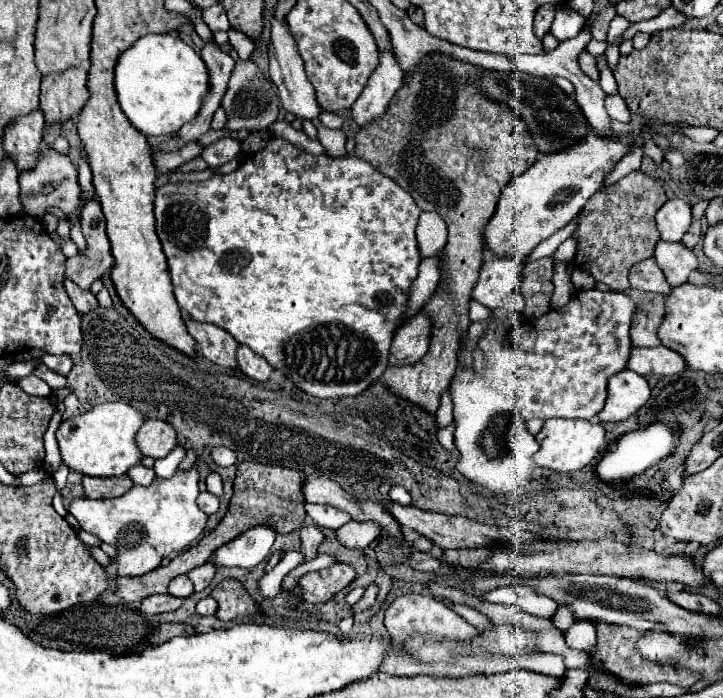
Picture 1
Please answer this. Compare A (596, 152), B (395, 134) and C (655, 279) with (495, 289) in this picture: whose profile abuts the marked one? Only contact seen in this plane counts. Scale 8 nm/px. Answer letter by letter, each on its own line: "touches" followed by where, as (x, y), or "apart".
A: touches (506, 256)
B: touches (477, 278)
C: apart

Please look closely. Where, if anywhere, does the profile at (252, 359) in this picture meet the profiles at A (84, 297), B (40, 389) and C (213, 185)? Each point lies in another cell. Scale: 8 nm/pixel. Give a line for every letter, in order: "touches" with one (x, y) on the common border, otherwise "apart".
A: apart
B: apart
C: touches (258, 354)

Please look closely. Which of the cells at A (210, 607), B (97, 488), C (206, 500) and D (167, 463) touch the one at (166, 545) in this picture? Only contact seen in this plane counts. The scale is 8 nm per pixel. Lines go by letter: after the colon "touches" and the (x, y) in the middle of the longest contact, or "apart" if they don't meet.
A: apart
B: touches (108, 497)
C: touches (198, 505)
D: touches (166, 478)

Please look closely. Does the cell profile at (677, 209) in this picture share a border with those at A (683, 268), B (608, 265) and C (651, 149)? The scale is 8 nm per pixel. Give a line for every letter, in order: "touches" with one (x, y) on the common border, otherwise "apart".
A: touches (670, 241)
B: touches (655, 218)
C: apart

